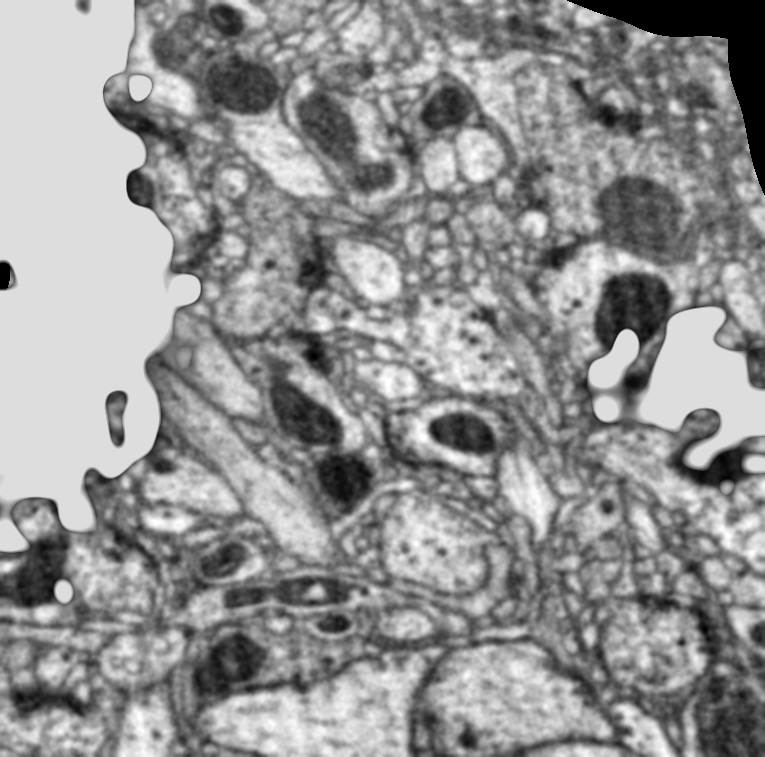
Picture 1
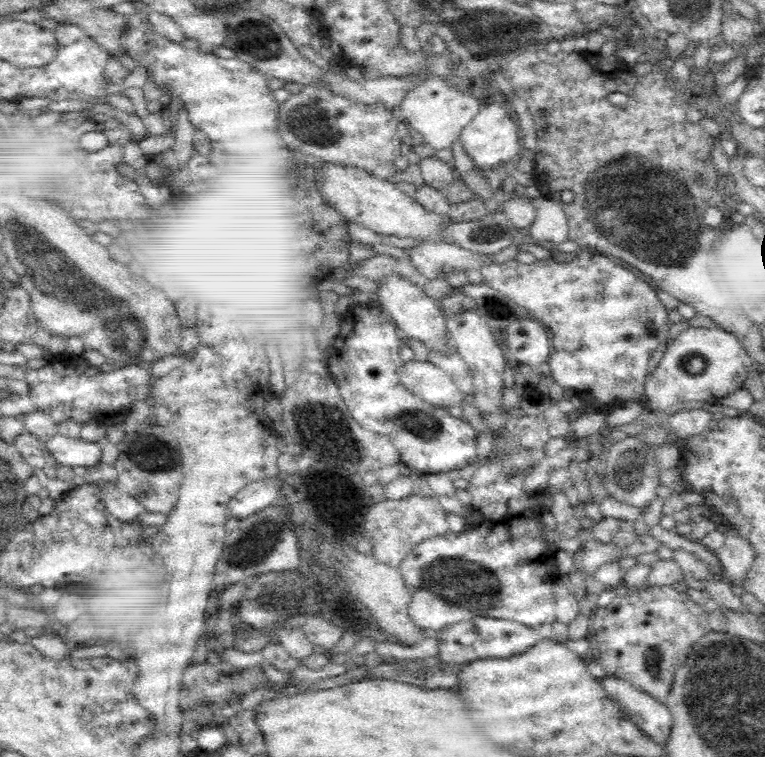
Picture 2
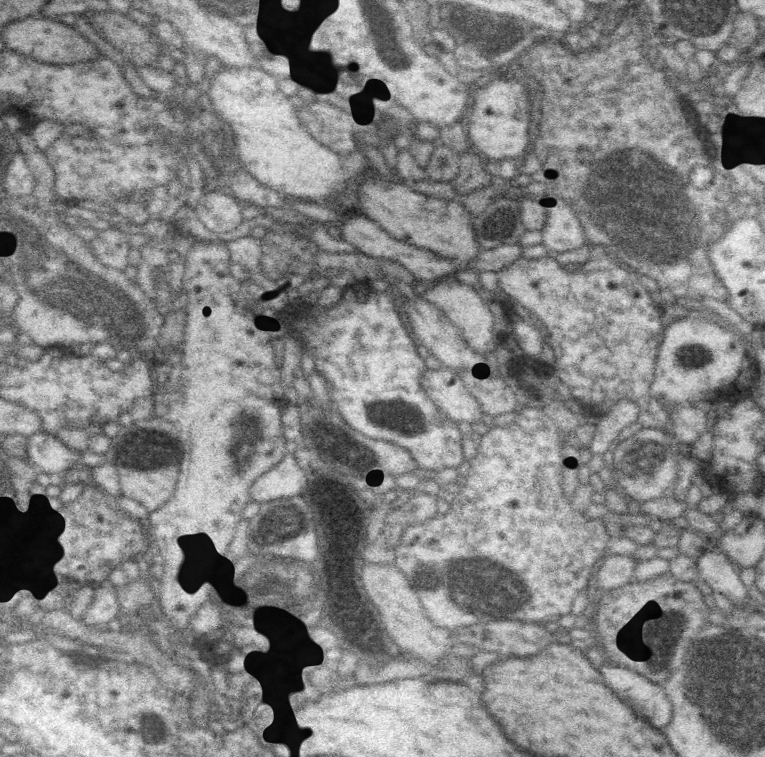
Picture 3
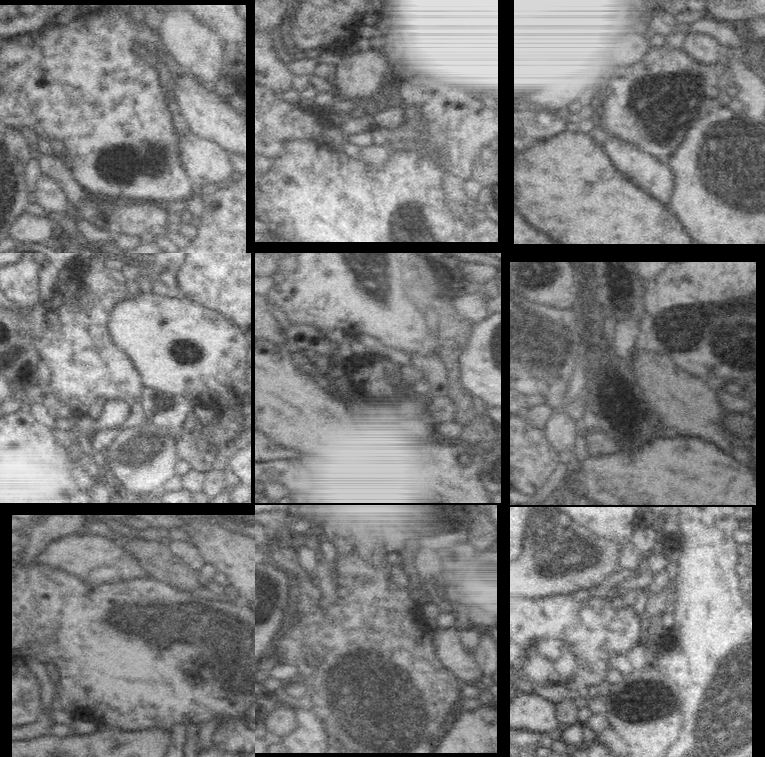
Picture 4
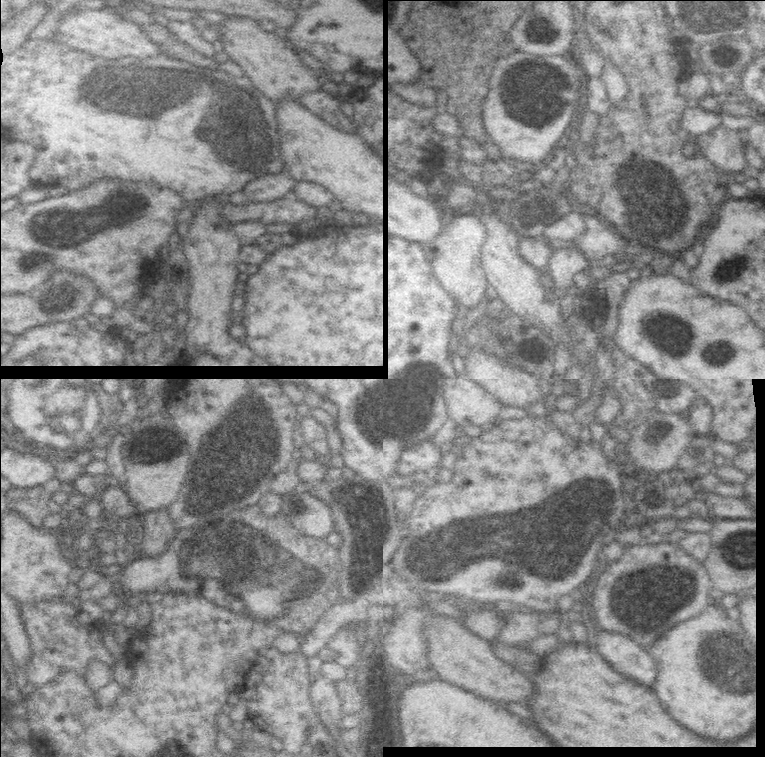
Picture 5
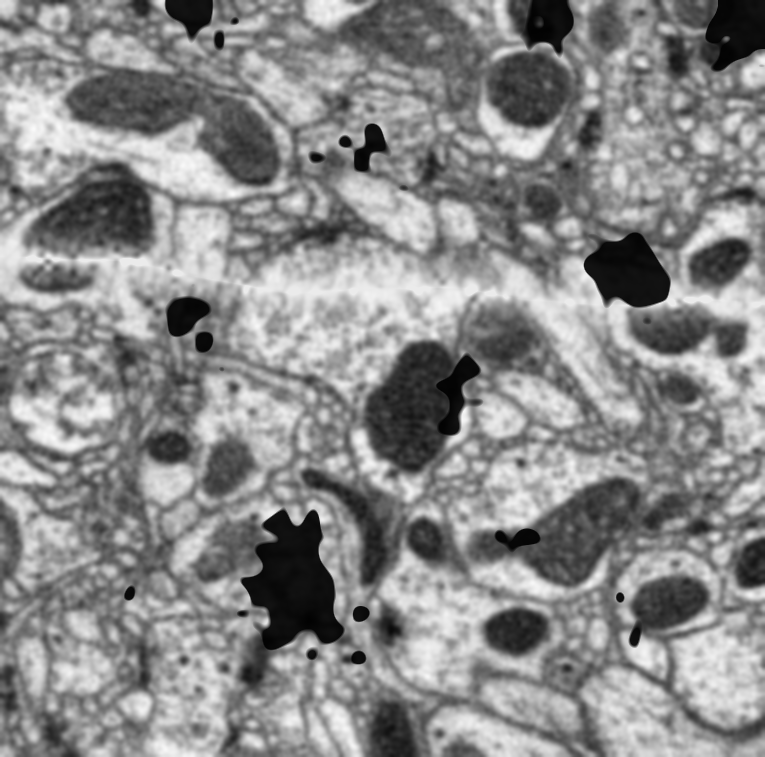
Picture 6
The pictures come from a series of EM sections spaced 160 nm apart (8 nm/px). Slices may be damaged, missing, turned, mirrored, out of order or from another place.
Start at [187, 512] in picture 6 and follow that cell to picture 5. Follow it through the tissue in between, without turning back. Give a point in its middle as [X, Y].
[159, 532]

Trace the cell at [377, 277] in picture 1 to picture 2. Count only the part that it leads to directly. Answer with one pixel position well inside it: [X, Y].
[407, 307]

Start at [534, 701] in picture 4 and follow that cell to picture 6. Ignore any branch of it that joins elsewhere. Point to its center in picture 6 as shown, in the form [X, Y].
[11, 466]

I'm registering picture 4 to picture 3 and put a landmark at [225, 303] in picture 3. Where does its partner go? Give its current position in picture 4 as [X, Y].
[721, 557]

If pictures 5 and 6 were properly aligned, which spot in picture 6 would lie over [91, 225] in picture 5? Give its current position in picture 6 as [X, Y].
[82, 241]

